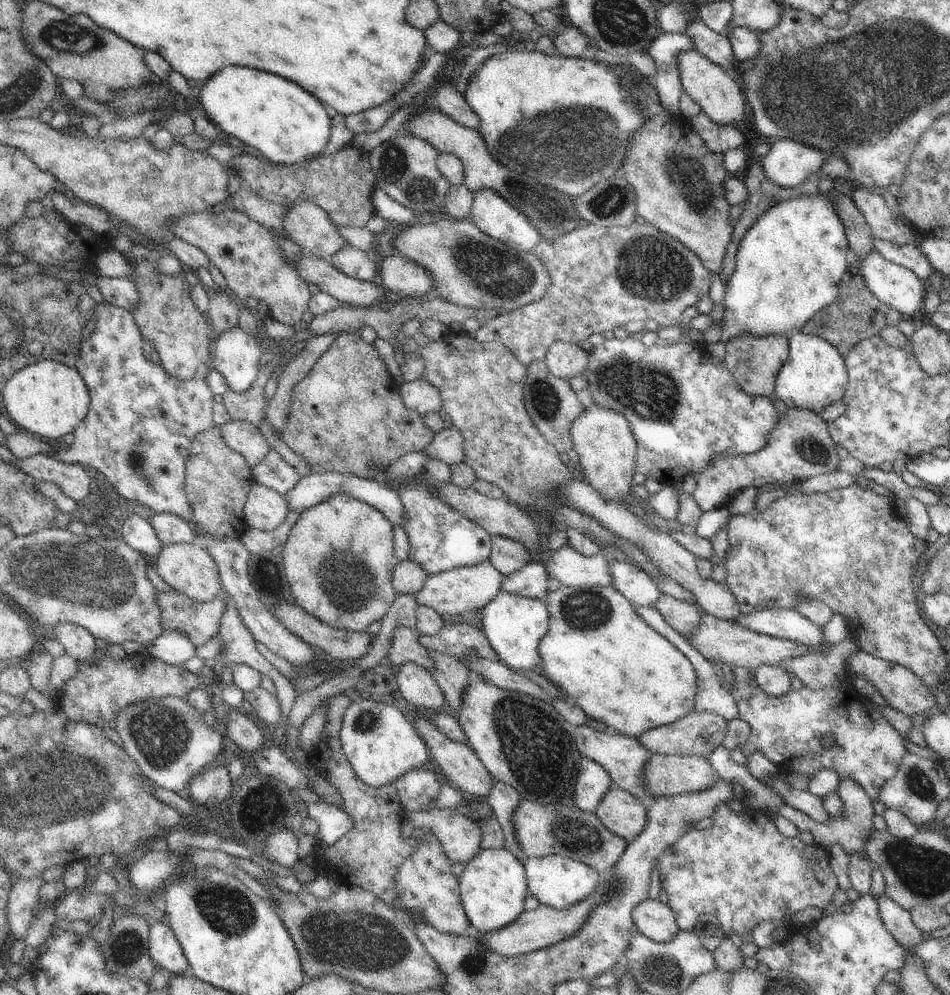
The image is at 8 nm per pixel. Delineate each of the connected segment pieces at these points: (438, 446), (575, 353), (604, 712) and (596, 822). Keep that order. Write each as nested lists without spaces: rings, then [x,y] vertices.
[[[453,426],[452,428],[443,428],[434,434],[433,441],[424,451],[435,459],[448,464],[448,466],[452,466],[464,461],[466,449],[467,445],[462,434]]]
[[[563,340],[554,342],[548,348],[544,360],[548,370],[566,382],[582,375],[589,364],[588,351],[583,350],[576,343],[564,342]]]
[[[558,585],[553,589],[549,601],[549,631],[539,644],[540,658],[542,658],[541,667],[544,669],[544,676],[547,675],[548,682],[552,682],[558,690],[562,690],[565,696],[572,703],[582,708],[588,716],[605,723],[612,731],[617,731],[621,735],[638,738],[646,731],[678,722],[680,718],[684,718],[684,716],[694,710],[698,687],[694,666],[692,666],[688,657],[676,645],[672,644],[668,638],[662,636],[649,624],[646,624],[642,617],[636,614],[633,604],[627,598],[624,598],[614,587],[568,587],[566,585]]]
[[[522,799],[512,814],[516,840],[526,859],[540,858],[550,854],[566,855],[575,861],[582,861],[600,876],[611,871],[628,848],[628,842],[608,830],[596,813],[586,812],[576,806],[551,807],[537,804],[534,800]]]

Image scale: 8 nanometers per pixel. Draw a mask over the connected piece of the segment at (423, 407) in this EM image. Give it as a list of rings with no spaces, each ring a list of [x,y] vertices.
[[[422,375],[418,380],[404,383],[400,386],[403,403],[420,417],[426,418],[427,414],[438,413],[443,407],[443,401],[438,392],[430,382],[424,380]]]

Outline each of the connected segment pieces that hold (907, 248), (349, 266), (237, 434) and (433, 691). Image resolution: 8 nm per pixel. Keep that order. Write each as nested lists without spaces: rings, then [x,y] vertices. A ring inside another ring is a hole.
[[[873,239],[875,249],[884,256],[885,260],[890,260],[890,262],[894,262],[894,264],[904,266],[904,268],[914,272],[914,274],[924,282],[932,276],[934,268],[930,266],[928,258],[926,258],[924,252],[920,250],[920,244],[915,242],[902,244],[902,246],[900,246],[892,244],[892,242],[888,242],[888,240]]]
[[[346,245],[342,250],[338,250],[330,258],[330,263],[336,270],[346,274],[348,278],[355,278],[364,281],[374,281],[376,274],[379,274],[379,267],[366,252]]]
[[[231,420],[218,430],[226,446],[242,454],[252,468],[260,464],[270,450],[264,434],[251,422]]]
[[[406,663],[397,672],[397,684],[400,694],[414,706],[424,706],[434,710],[446,710],[444,693],[429,670],[416,663]]]

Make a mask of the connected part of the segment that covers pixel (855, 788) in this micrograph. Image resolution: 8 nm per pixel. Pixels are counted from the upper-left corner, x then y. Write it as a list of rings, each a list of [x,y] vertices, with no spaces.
[[[844,778],[839,780],[837,792],[842,798],[842,804],[844,804],[844,810],[838,818],[831,818],[830,823],[817,823],[810,818],[804,812],[792,808],[789,804],[782,804],[777,811],[782,818],[791,820],[798,829],[802,831],[812,832],[814,834],[814,843],[821,845],[822,847],[829,847],[832,844],[840,844],[844,848],[844,852],[850,857],[850,854],[858,854],[862,858],[866,858],[867,854],[864,852],[864,846],[866,846],[866,840],[872,836],[874,832],[874,825],[872,824],[872,818],[874,818],[874,809],[872,808],[872,800],[868,798],[868,794],[864,792],[864,788],[860,787],[858,782],[854,782],[852,778]]]

